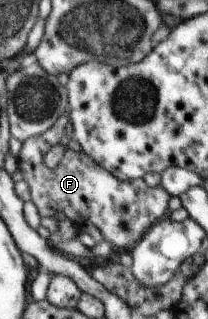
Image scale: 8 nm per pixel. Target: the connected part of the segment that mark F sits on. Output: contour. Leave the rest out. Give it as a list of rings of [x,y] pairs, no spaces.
[[[64,115],[56,127],[35,138],[26,139],[17,156],[18,171],[30,189],[31,201],[38,209],[40,217],[53,218],[59,223],[69,218],[78,223],[88,221],[102,233],[102,238],[118,249],[130,249],[134,243],[143,239],[152,227],[152,223],[160,221],[168,213],[170,195],[161,185],[151,187],[146,181],[120,181],[112,173],[106,171],[94,162],[85,152],[74,152],[67,149],[62,162],[51,166],[45,160],[46,153],[59,143],[65,135],[69,115]]]

